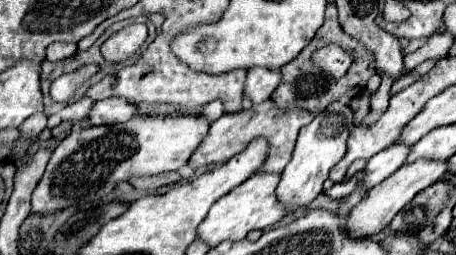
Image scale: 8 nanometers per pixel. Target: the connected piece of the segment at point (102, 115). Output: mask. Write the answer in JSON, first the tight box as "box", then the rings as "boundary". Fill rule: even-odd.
{"box":[88,97,136,125],"boundary":[[[110,97],[110,99],[102,99],[96,101],[88,113],[90,125],[114,125],[114,123],[124,123],[128,119],[132,119],[136,113],[134,105],[130,101],[124,101],[120,97]]]}

